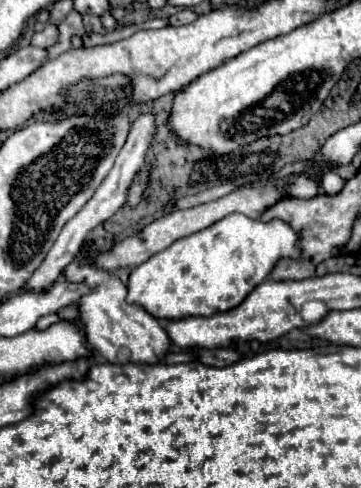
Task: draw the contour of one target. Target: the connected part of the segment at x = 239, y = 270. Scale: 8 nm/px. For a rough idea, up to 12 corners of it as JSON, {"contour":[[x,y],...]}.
{"contour":[[242,213],[134,267],[128,303],[178,321],[230,311],[298,233]]}

